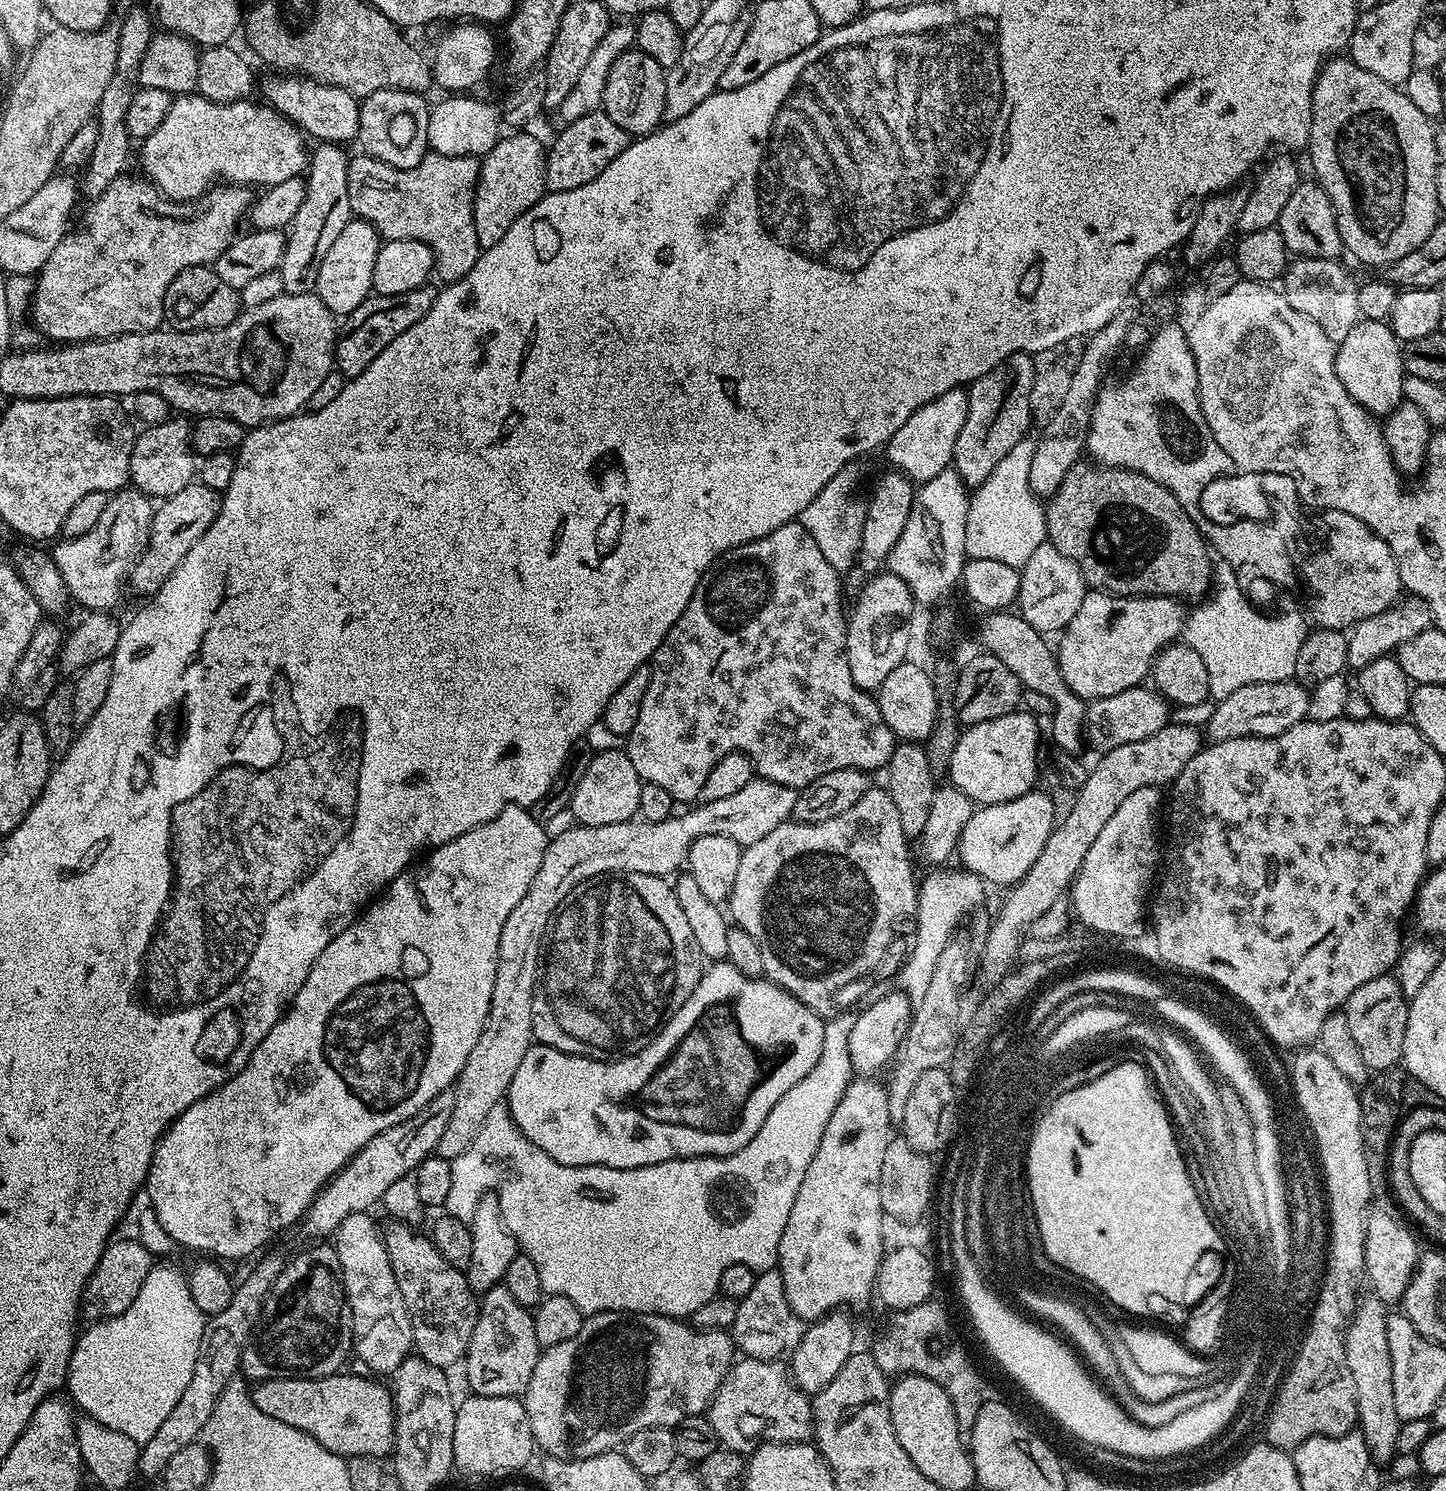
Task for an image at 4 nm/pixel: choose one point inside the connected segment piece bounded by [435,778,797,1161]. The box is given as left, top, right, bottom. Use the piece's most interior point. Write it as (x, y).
(581, 853)

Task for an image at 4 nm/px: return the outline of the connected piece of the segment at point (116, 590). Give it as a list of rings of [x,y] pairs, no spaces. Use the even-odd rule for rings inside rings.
[[[125,486],[118,492],[113,492],[108,497],[108,505],[106,510],[102,510],[102,518],[98,518],[98,522],[94,522],[94,526],[90,530],[86,530],[86,534],[81,536],[69,536],[67,538],[61,539],[61,544],[57,546],[56,549],[51,549],[50,555],[52,560],[55,562],[58,570],[61,571],[62,582],[65,583],[69,597],[73,601],[76,600],[81,604],[82,609],[91,610],[93,612],[108,612],[109,610],[116,610],[114,608],[118,607],[120,604],[120,599],[124,596],[124,584],[126,588],[126,581],[129,579],[130,573],[132,571],[132,565],[134,561],[141,555],[142,549],[147,545],[148,542],[148,527],[152,525],[152,513],[154,511],[154,504],[151,499],[147,496],[143,496],[138,489],[131,486]]]

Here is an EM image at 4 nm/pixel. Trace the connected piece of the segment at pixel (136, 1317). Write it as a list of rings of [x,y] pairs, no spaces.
[[[154,1266],[150,1270],[150,1274],[146,1274],[146,1282],[142,1282],[142,1290],[138,1290],[138,1294],[126,1306],[126,1310],[122,1310],[122,1314],[110,1316],[107,1320],[97,1320],[89,1323],[87,1325],[88,1329],[77,1335],[76,1343],[72,1346],[72,1357],[68,1363],[66,1392],[69,1392],[85,1408],[83,1411],[89,1417],[105,1424],[112,1430],[118,1430],[122,1434],[129,1435],[130,1438],[136,1440],[142,1446],[148,1441],[150,1434],[154,1434],[154,1430],[158,1430],[158,1426],[162,1426],[166,1414],[170,1414],[170,1410],[174,1410],[178,1398],[182,1398],[182,1390],[186,1390],[186,1382],[190,1382],[190,1374],[194,1374],[194,1358],[198,1358],[198,1342],[202,1342],[202,1330],[205,1323],[204,1312],[198,1310],[198,1306],[194,1306],[194,1298],[190,1298],[187,1275],[183,1271],[180,1273],[176,1268]]]

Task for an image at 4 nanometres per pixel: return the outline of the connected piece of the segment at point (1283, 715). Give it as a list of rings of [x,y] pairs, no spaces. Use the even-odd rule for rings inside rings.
[[[1276,681],[1274,683],[1253,683],[1242,686],[1214,707],[1212,718],[1205,725],[1211,741],[1228,741],[1242,737],[1276,737],[1307,719],[1309,710],[1309,691],[1299,681]]]

